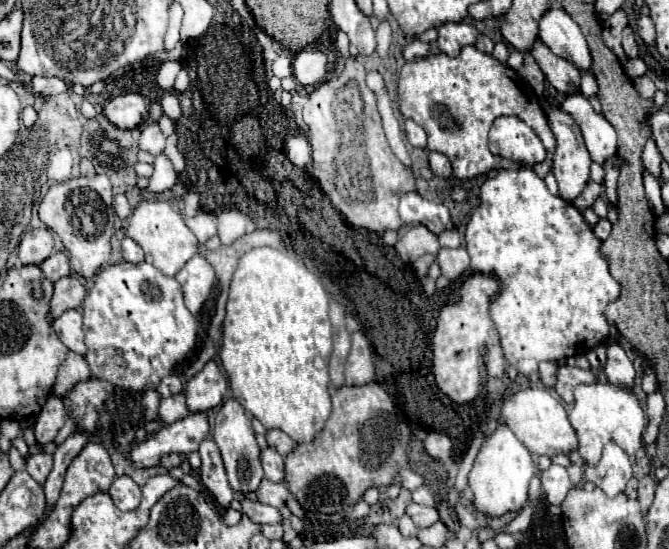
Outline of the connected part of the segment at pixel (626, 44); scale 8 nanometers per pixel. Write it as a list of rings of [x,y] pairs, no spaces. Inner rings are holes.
[[[625,27],[625,31],[623,31],[623,49],[629,59],[637,57],[637,43],[635,43],[635,35],[633,35],[631,27]]]

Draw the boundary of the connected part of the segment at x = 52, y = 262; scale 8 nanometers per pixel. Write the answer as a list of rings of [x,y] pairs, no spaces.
[[[57,251],[53,253],[47,261],[43,261],[39,265],[39,269],[43,271],[43,277],[47,277],[47,281],[55,283],[59,281],[59,277],[67,277],[69,275],[69,261],[67,261],[67,255],[63,251]]]

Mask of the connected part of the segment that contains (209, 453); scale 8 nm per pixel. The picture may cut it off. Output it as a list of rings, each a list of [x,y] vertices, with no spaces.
[[[205,439],[199,445],[199,455],[201,455],[201,463],[203,463],[201,465],[201,481],[203,481],[203,485],[215,495],[219,505],[227,509],[235,493],[227,483],[227,475],[225,475],[223,461],[221,461],[217,445],[211,439]]]

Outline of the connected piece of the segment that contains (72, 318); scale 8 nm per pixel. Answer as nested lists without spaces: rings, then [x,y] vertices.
[[[77,309],[65,311],[59,319],[55,319],[53,329],[57,333],[57,337],[63,341],[63,345],[67,345],[71,351],[85,355],[87,347],[83,343],[83,329],[81,329],[81,313]]]

